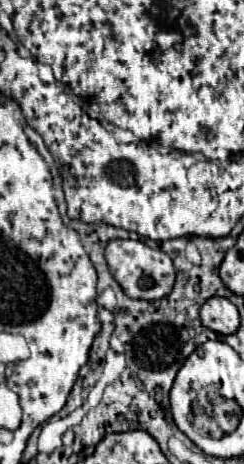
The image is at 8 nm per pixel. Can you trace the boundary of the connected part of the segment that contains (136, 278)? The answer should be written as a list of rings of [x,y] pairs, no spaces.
[[[111,240],[105,248],[105,258],[109,264],[109,272],[117,280],[117,284],[123,288],[123,292],[129,298],[141,298],[141,300],[159,300],[167,296],[175,282],[175,268],[171,258],[161,252],[153,250],[141,240]]]

